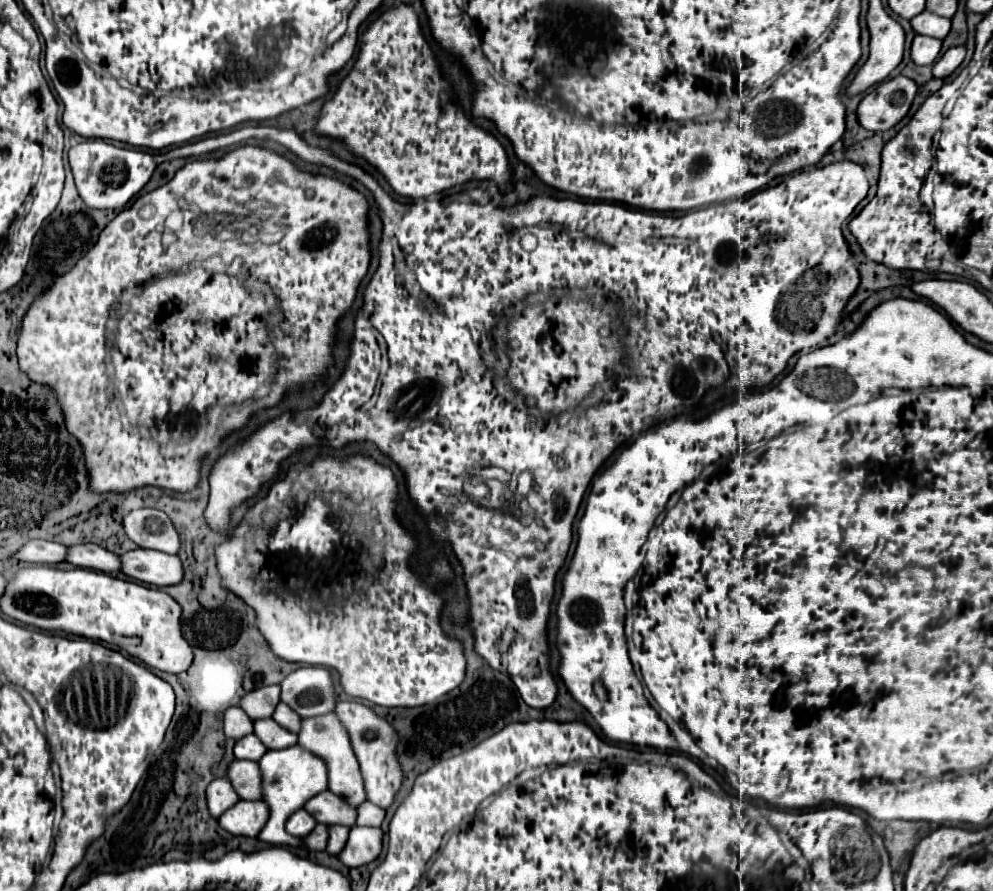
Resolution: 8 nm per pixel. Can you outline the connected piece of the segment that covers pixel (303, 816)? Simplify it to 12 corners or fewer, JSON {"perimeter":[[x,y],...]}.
{"perimeter":[[296,810],[286,822],[290,836],[304,838],[316,826],[306,810]]}

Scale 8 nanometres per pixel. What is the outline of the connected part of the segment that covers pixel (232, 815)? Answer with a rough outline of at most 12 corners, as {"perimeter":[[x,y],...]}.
{"perimeter":[[238,800],[218,818],[234,836],[254,838],[266,824],[268,806]]}

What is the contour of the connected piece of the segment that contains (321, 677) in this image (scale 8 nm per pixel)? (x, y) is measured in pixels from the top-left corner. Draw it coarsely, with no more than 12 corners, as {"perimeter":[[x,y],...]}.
{"perimeter":[[326,668],[282,680],[280,700],[300,718],[334,710]]}

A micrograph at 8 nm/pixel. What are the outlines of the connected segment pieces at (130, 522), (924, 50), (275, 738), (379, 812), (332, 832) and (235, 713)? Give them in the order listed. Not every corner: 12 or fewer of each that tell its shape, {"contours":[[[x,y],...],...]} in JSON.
{"contours":[[[138,508],[122,520],[140,548],[176,554],[178,532],[154,508]],[[930,36],[912,40],[910,58],[914,64],[932,64],[942,40]],[[272,718],[256,720],[254,734],[268,750],[290,748],[296,734]],[[372,802],[356,806],[356,826],[380,826],[384,810]],[[328,826],[328,854],[338,854],[346,844],[348,826]],[[240,708],[224,712],[224,736],[244,738],[252,720]]]}

